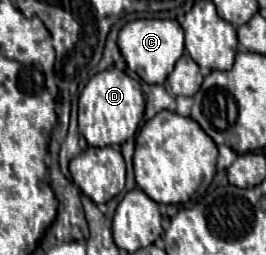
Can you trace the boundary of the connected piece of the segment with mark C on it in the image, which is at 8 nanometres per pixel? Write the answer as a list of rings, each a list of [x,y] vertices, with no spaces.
[[[142,18],[128,22],[118,34],[118,48],[128,64],[144,82],[148,84],[164,84],[174,62],[184,52],[184,31],[176,20],[158,20],[158,18]]]

